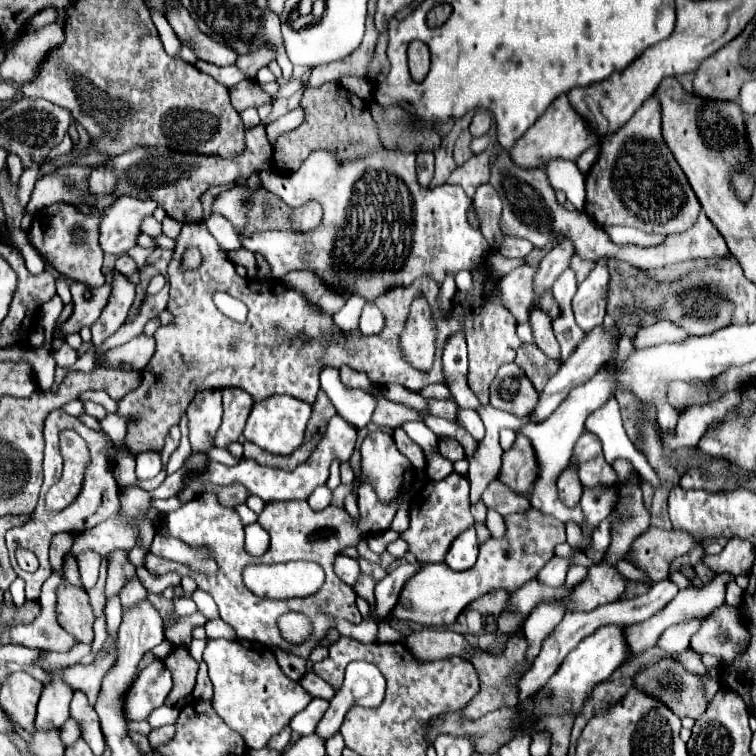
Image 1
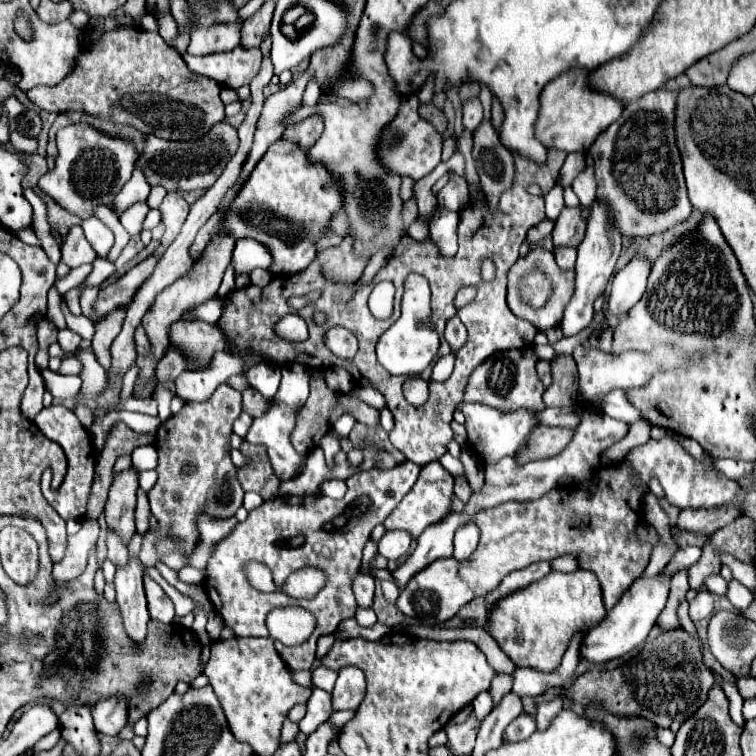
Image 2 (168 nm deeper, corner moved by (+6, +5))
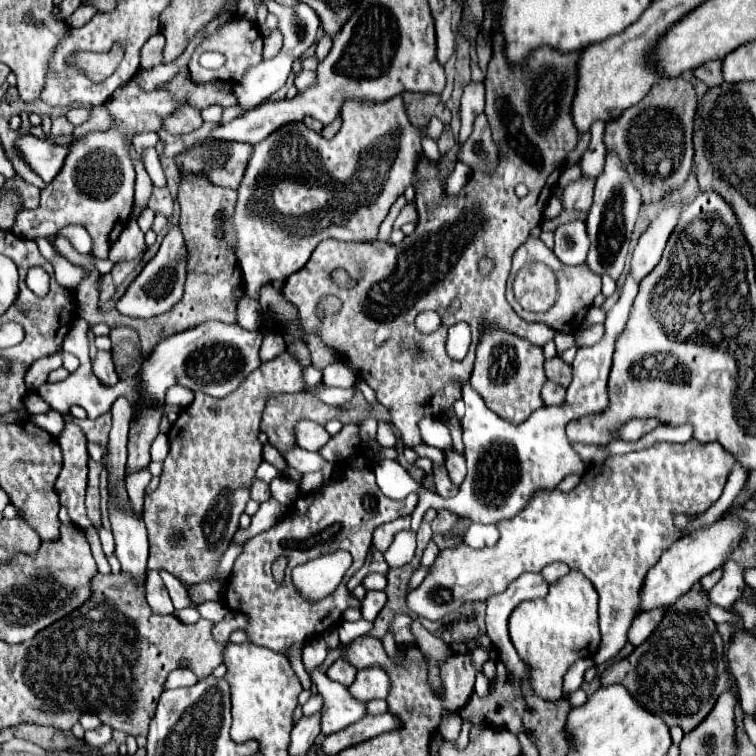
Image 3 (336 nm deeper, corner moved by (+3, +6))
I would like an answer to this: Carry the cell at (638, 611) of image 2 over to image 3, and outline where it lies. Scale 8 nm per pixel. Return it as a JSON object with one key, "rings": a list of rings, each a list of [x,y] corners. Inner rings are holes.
{"rings":[[[730,518],[730,520],[718,520],[710,528],[696,530],[686,538],[680,538],[662,554],[656,566],[652,566],[644,578],[644,586],[640,590],[640,612],[652,610],[652,608],[666,608],[668,604],[676,602],[682,594],[686,594],[694,582],[698,582],[702,576],[710,574],[712,570],[720,568],[732,548],[738,544],[744,530],[744,522]]]}

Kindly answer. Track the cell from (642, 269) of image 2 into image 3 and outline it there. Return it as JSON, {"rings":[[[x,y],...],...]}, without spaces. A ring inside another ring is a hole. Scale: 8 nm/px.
{"rings":[[[678,206],[662,208],[658,216],[652,220],[652,224],[648,226],[648,230],[640,236],[630,262],[630,274],[636,282],[642,282],[644,276],[648,276],[660,262],[666,240],[676,226],[678,214],[680,214]]]}

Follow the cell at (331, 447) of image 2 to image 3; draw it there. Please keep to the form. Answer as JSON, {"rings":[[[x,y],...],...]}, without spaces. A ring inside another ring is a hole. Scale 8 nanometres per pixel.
{"rings":[[[302,420],[296,426],[296,442],[300,448],[304,450],[320,450],[326,442],[330,440],[330,434],[326,432],[324,426],[310,422],[310,420]]]}

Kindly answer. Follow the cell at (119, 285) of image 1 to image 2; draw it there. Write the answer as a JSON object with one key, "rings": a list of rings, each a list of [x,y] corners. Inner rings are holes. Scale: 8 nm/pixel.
{"rings":[[[117,309],[111,315],[107,315],[101,323],[95,325],[95,337],[93,337],[93,353],[97,357],[97,361],[109,371],[111,367],[111,355],[109,355],[109,347],[113,343],[113,339],[117,337],[117,333],[121,331],[125,319],[125,309]]]}

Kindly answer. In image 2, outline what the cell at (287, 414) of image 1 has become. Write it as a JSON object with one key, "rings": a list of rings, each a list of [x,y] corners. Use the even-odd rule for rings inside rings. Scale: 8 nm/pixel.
{"rings":[[[289,363],[289,365],[283,365],[281,369],[281,387],[277,391],[277,395],[273,397],[273,405],[269,407],[269,411],[255,419],[249,433],[247,433],[247,441],[249,443],[255,443],[255,445],[265,445],[267,447],[267,455],[269,455],[269,461],[271,461],[271,467],[273,467],[273,473],[279,477],[279,481],[287,481],[287,479],[293,479],[299,469],[303,467],[303,455],[299,455],[293,445],[289,443],[289,435],[295,427],[295,417],[297,417],[297,411],[305,405],[307,397],[309,397],[309,369],[301,363]]]}

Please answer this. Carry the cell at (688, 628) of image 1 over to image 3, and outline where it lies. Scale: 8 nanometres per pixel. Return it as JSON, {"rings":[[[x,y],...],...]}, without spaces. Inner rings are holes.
{"rings":[[[726,562],[724,564],[724,574],[720,578],[720,582],[708,592],[708,598],[712,604],[720,606],[720,608],[728,608],[736,602],[736,598],[740,596],[742,588],[744,588],[744,578],[742,578],[742,566],[736,562]]]}

